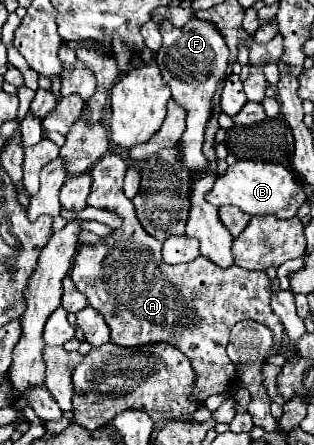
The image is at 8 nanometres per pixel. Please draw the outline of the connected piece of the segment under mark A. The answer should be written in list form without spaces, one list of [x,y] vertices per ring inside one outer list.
[[[107,152],[91,170],[91,194],[87,198],[87,206],[103,208],[103,210],[115,210],[123,216],[123,226],[117,228],[111,236],[103,238],[99,244],[81,244],[79,252],[73,260],[71,278],[81,294],[85,294],[87,302],[99,310],[105,316],[107,326],[111,328],[111,342],[119,346],[139,346],[149,342],[167,342],[175,348],[179,348],[193,364],[193,370],[197,374],[197,386],[193,390],[193,400],[203,402],[211,394],[225,392],[225,388],[233,382],[235,376],[235,364],[229,360],[225,346],[229,344],[229,332],[231,328],[241,320],[261,320],[261,324],[269,326],[275,334],[275,348],[273,354],[281,348],[283,340],[283,324],[271,310],[271,280],[265,272],[259,270],[243,270],[239,266],[229,266],[223,270],[221,266],[211,264],[209,258],[195,258],[195,262],[169,266],[161,260],[161,242],[157,242],[155,236],[147,234],[141,222],[137,220],[135,206],[131,200],[123,194],[123,176],[127,172],[127,162],[119,154]]]

